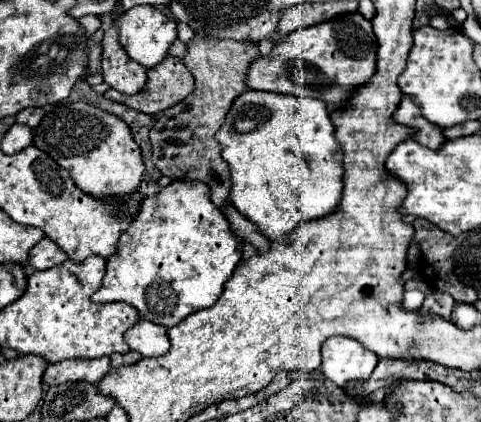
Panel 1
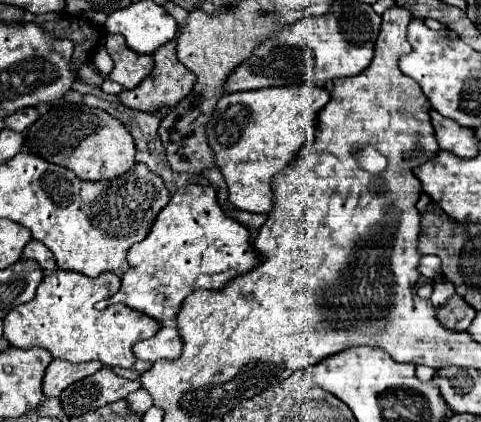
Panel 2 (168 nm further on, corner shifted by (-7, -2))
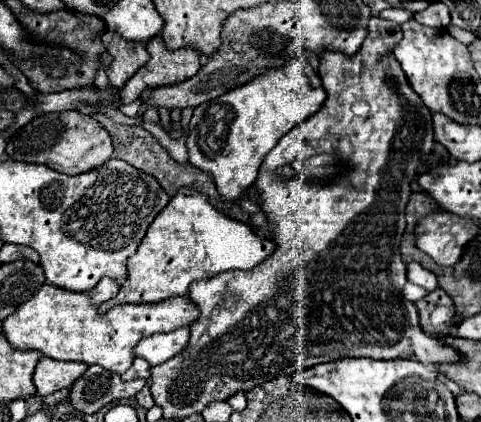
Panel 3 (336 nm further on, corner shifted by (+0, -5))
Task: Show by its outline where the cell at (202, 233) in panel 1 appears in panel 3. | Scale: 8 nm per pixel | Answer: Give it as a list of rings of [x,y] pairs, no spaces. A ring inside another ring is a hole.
[[[179,188],[165,206],[165,212],[149,226],[137,252],[127,260],[129,278],[121,284],[119,294],[107,300],[99,312],[105,314],[117,304],[147,304],[183,296],[193,282],[227,270],[253,268],[271,256],[273,250],[273,238],[259,238],[251,226],[221,214],[209,204],[205,194],[193,188]]]

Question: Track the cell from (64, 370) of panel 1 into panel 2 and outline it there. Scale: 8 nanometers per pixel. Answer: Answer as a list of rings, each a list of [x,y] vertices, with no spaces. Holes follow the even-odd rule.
[[[54,359],[44,375],[44,395],[46,397],[58,397],[62,389],[72,385],[78,379],[84,379],[104,367],[102,361],[88,361],[88,363],[68,363],[62,359]]]

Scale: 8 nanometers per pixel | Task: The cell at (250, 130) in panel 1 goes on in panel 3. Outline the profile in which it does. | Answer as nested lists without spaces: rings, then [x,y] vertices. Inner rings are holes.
[[[305,56],[293,58],[287,66],[263,72],[249,84],[237,86],[219,98],[193,110],[189,122],[189,162],[209,172],[223,200],[239,200],[255,182],[267,152],[297,124],[313,116],[325,102],[325,90],[317,70]]]

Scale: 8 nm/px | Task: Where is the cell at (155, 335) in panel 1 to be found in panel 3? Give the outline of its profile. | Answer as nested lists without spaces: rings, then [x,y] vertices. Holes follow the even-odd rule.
[[[189,326],[175,328],[173,332],[153,334],[153,336],[143,338],[141,344],[135,346],[135,356],[141,356],[151,366],[157,366],[157,364],[177,356],[177,352],[183,352],[187,342],[189,342]]]

